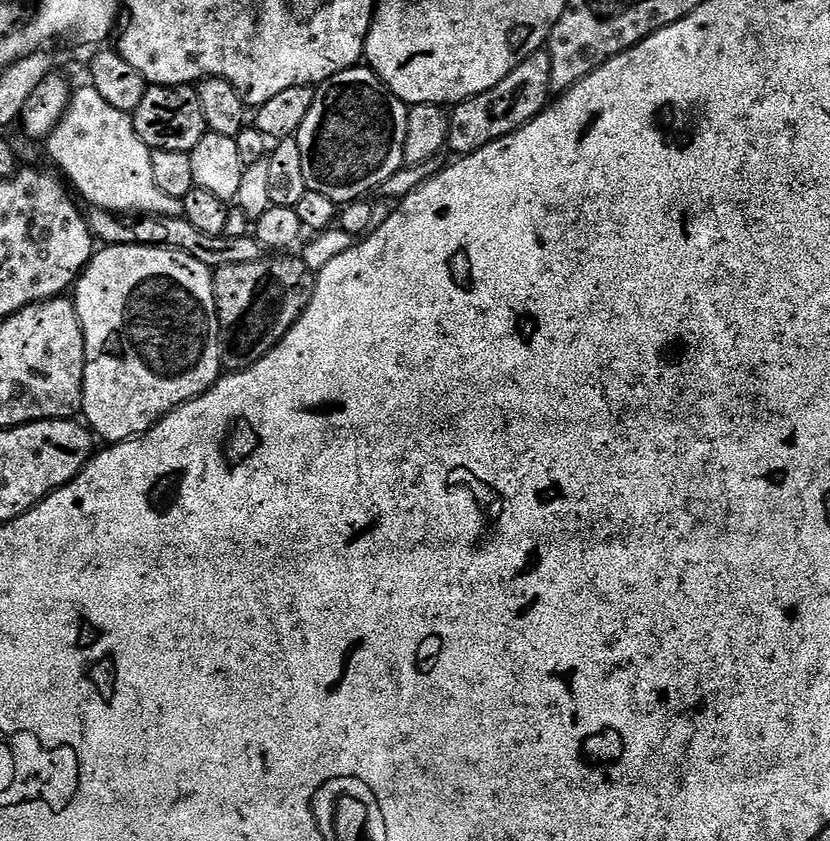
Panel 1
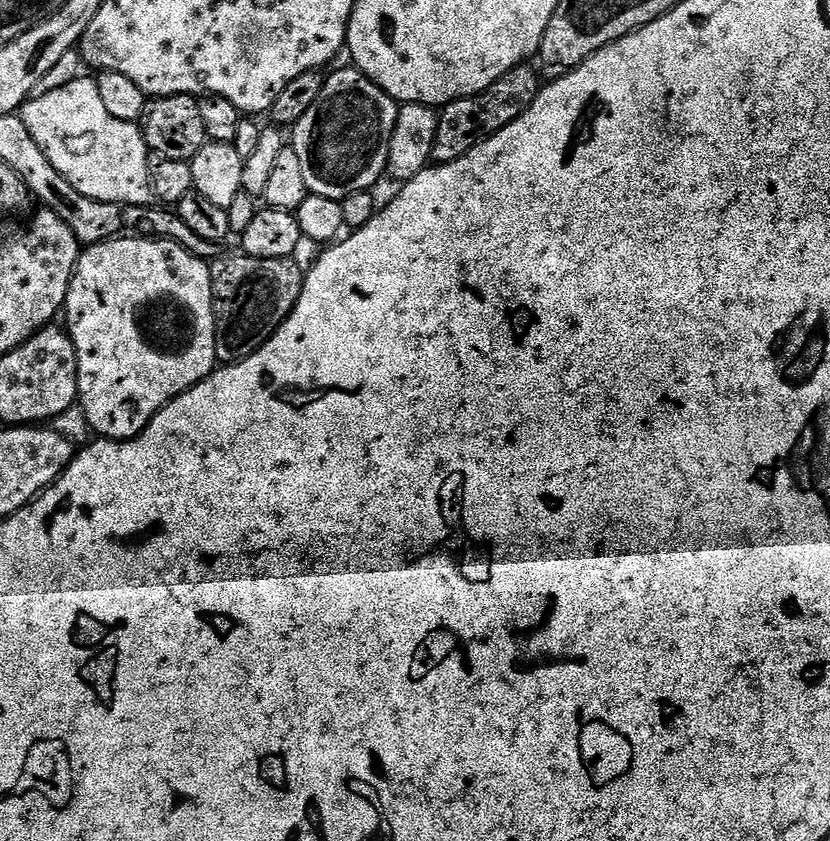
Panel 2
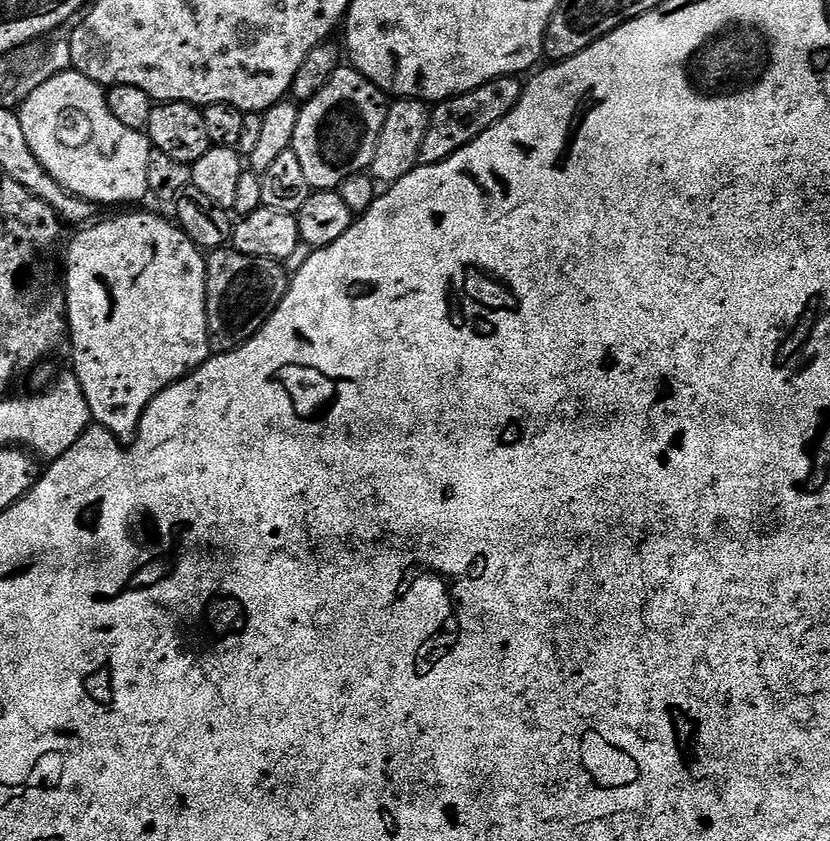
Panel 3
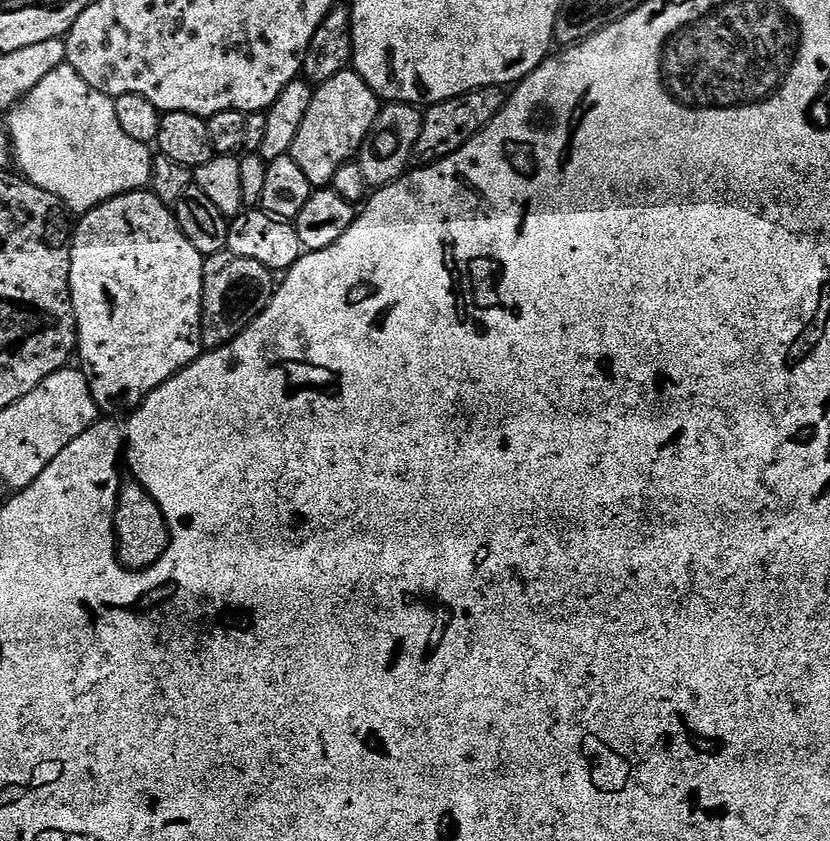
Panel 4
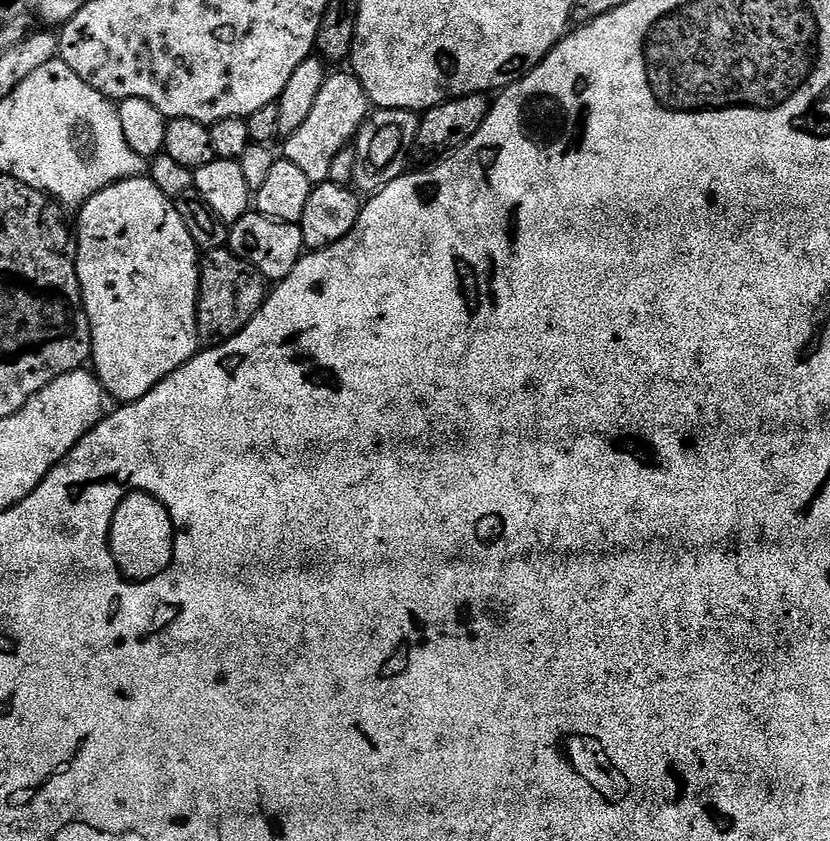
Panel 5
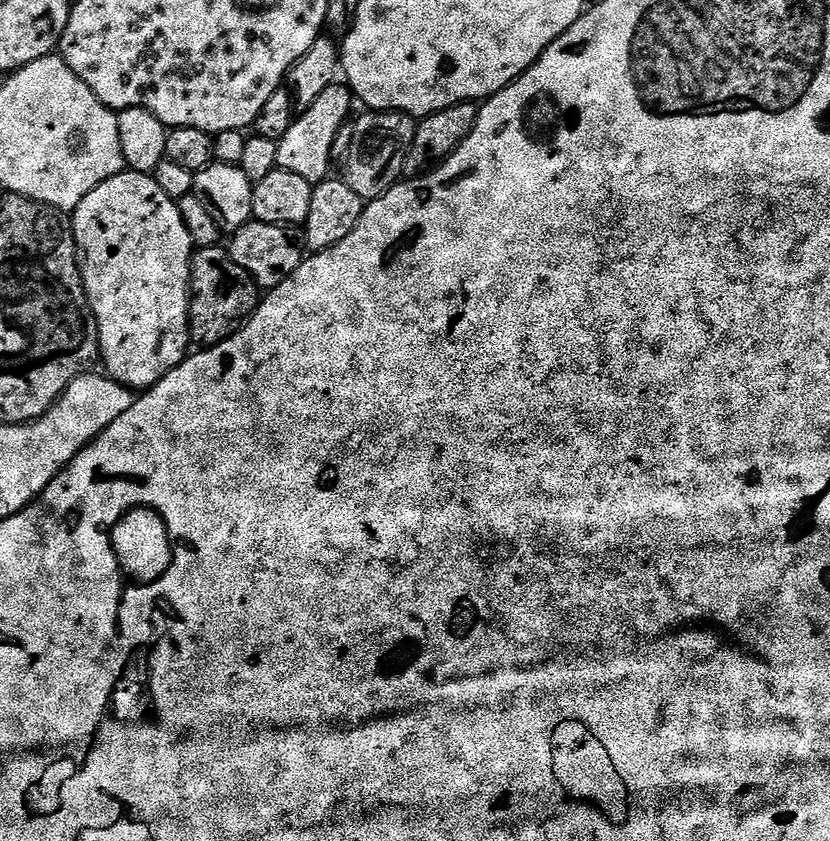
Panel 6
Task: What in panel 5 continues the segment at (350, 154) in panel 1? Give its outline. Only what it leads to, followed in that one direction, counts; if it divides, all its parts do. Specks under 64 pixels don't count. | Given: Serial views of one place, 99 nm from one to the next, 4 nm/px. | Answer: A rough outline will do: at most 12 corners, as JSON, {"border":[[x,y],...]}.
{"border":[[351,71],[328,75],[283,159],[314,186],[355,141],[370,101]]}

